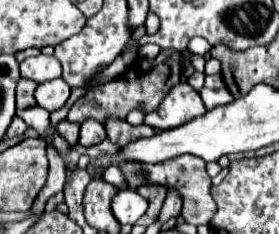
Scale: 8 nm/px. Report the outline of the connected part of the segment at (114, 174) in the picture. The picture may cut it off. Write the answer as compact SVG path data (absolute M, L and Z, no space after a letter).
M113 167L113 169L105 169L105 177L103 177L107 183L113 183L115 187L123 187L125 185L125 177L123 177L123 173L117 169L117 167Z

